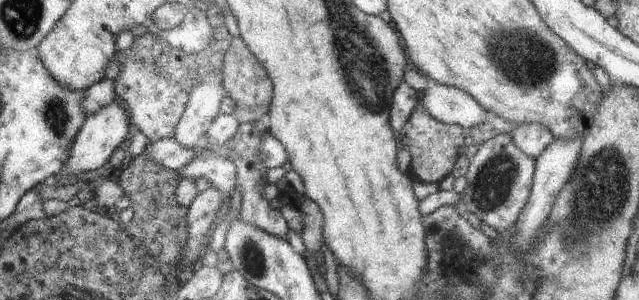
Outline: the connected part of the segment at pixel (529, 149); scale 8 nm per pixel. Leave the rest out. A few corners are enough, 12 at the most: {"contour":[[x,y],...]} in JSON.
{"contour":[[542,123],[515,126],[512,143],[536,159],[555,140]]}

